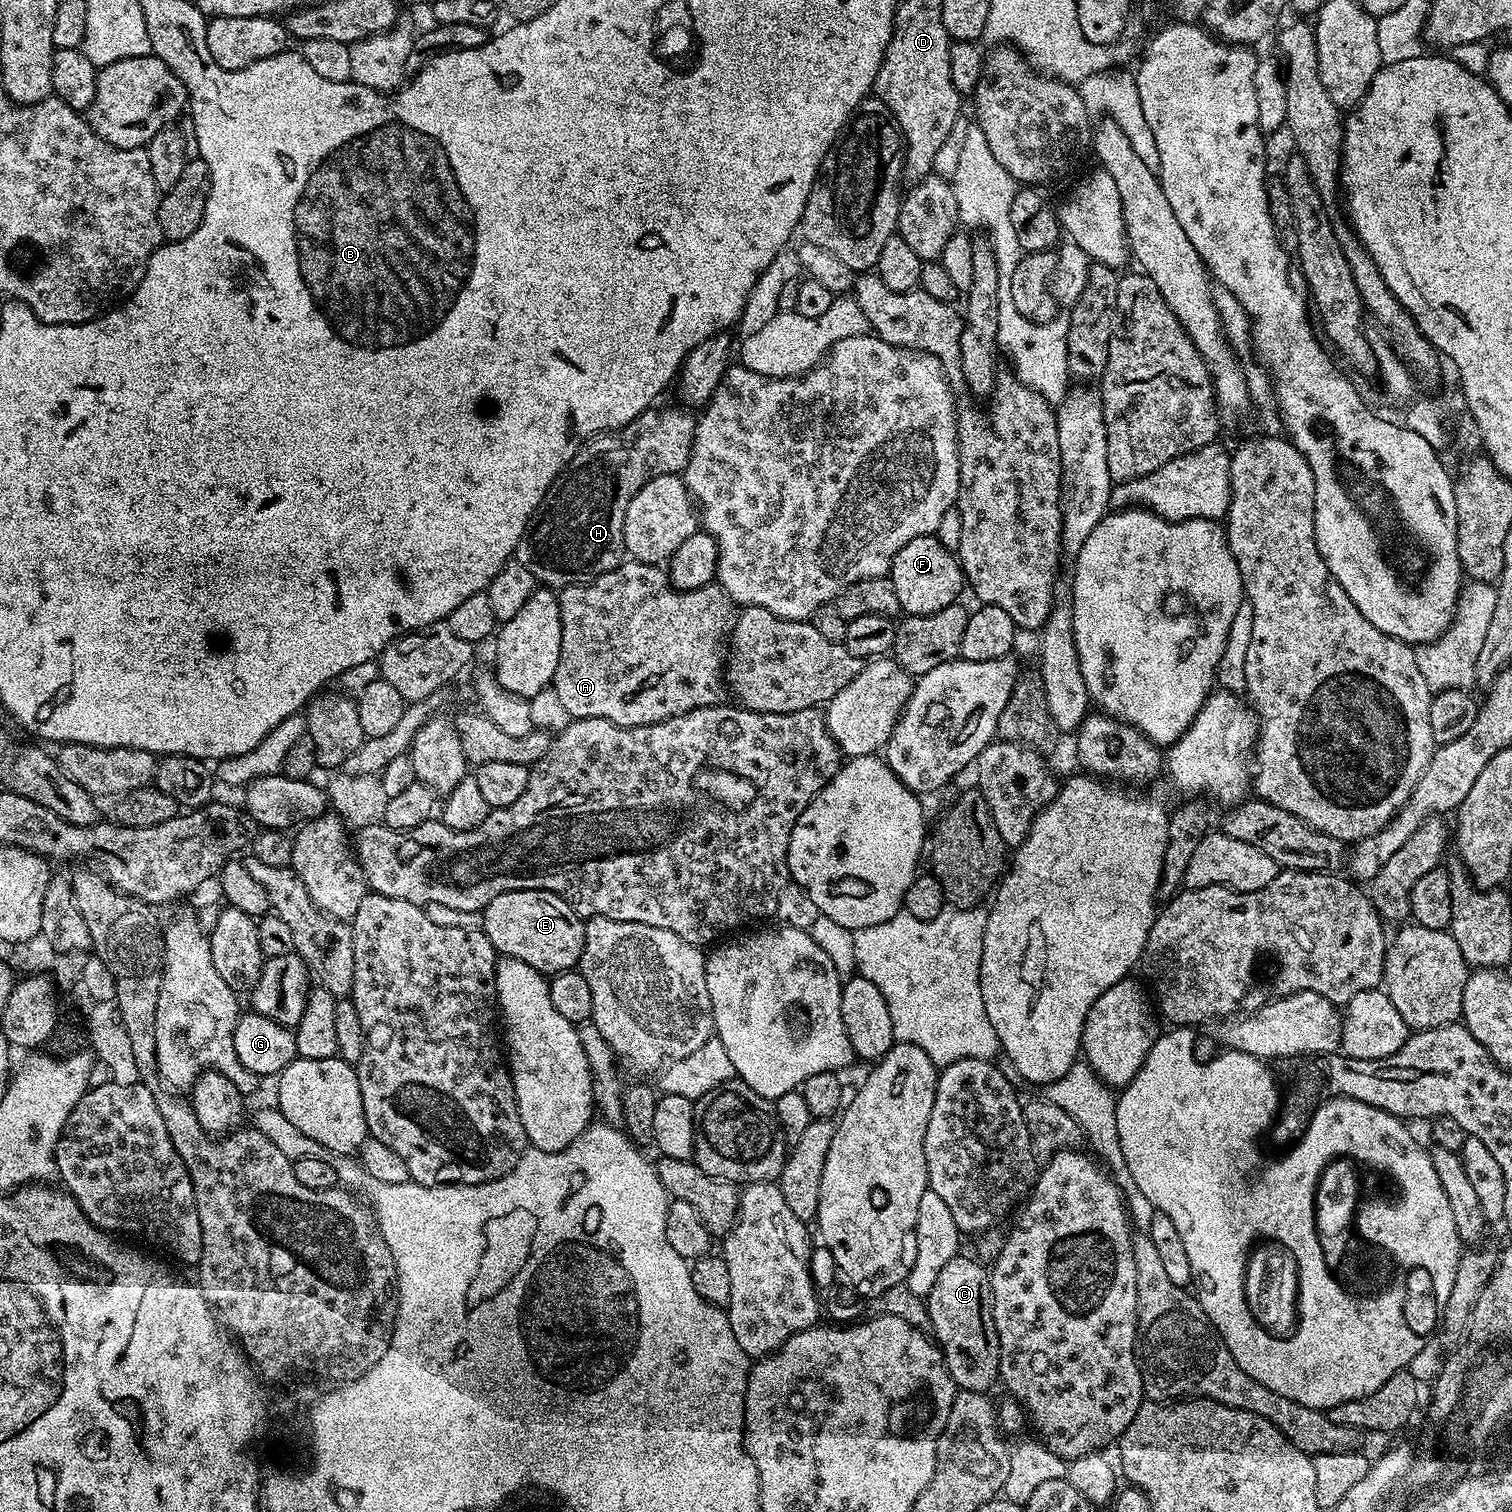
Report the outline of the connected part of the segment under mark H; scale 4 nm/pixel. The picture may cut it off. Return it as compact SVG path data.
M653 406L643 412L634 422L603 434L597 434L581 443L574 458L565 466L560 477L546 490L536 513L528 520L526 530L518 542L514 558L541 585L559 590L571 584L585 584L610 570L614 570L625 559L622 522L626 522L626 506L630 498L646 486L648 480L662 474L675 476L683 473L692 453L696 433L697 417L683 407L660 408Z

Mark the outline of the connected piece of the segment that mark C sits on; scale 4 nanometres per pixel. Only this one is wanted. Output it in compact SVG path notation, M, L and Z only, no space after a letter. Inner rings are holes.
M967 1254L950 1258L938 1274L926 1303L931 1335L944 1355L944 1365L957 1389L991 1393L991 1388L1000 1380L1000 1343L994 1330L989 1269L971 1260Z

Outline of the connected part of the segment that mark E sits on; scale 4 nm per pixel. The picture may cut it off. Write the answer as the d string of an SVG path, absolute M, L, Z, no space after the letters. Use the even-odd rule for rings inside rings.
M514 890L498 894L484 907L482 930L500 956L518 958L545 974L571 972L580 963L584 949L585 921L558 894L546 890Z

